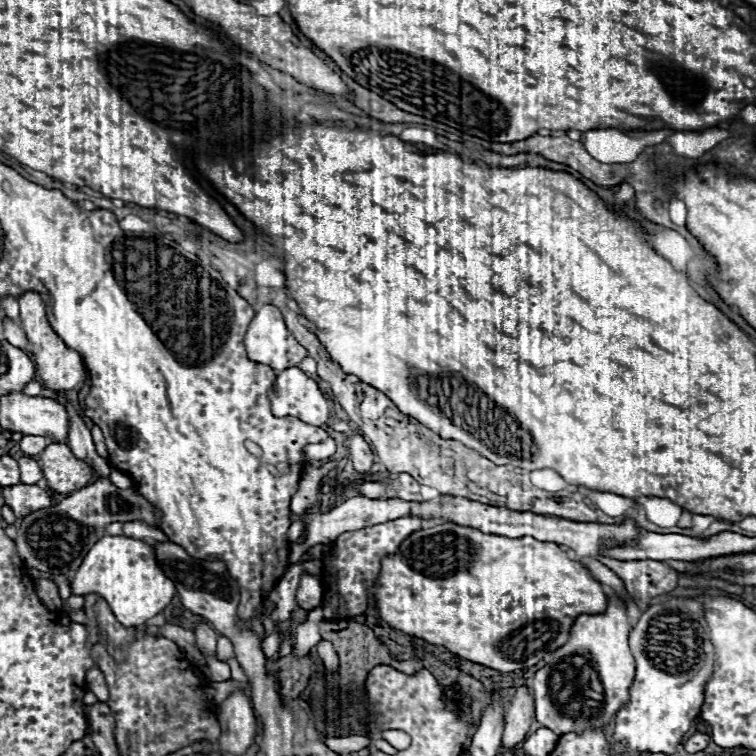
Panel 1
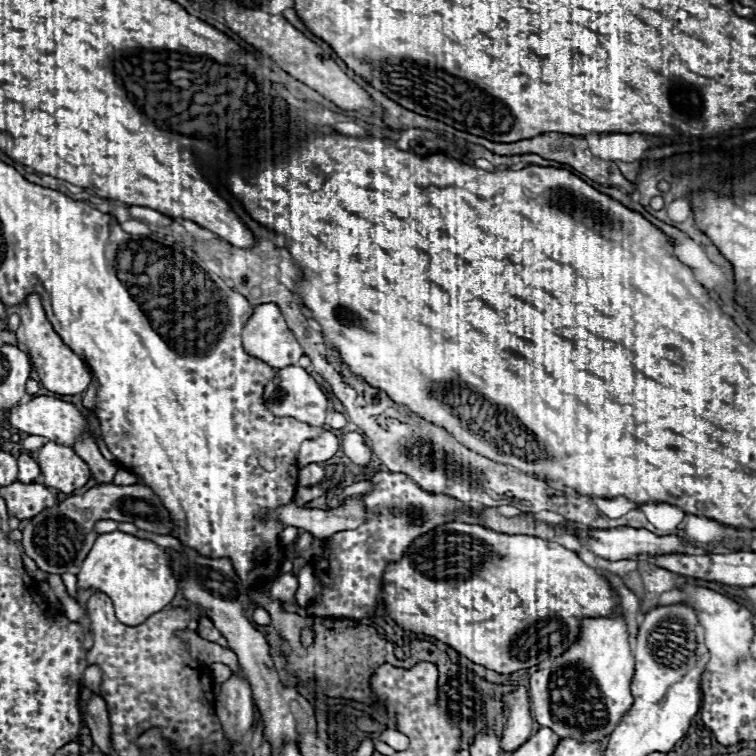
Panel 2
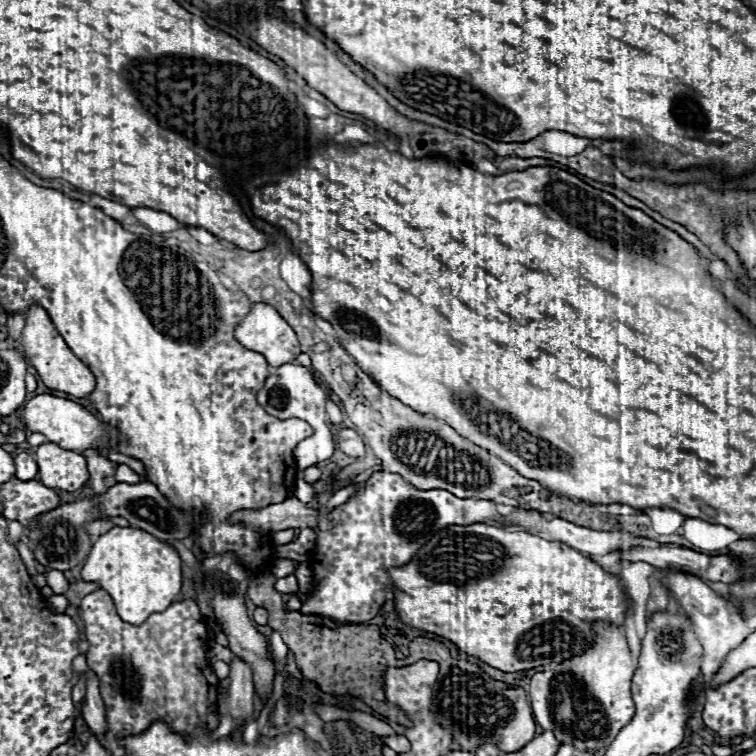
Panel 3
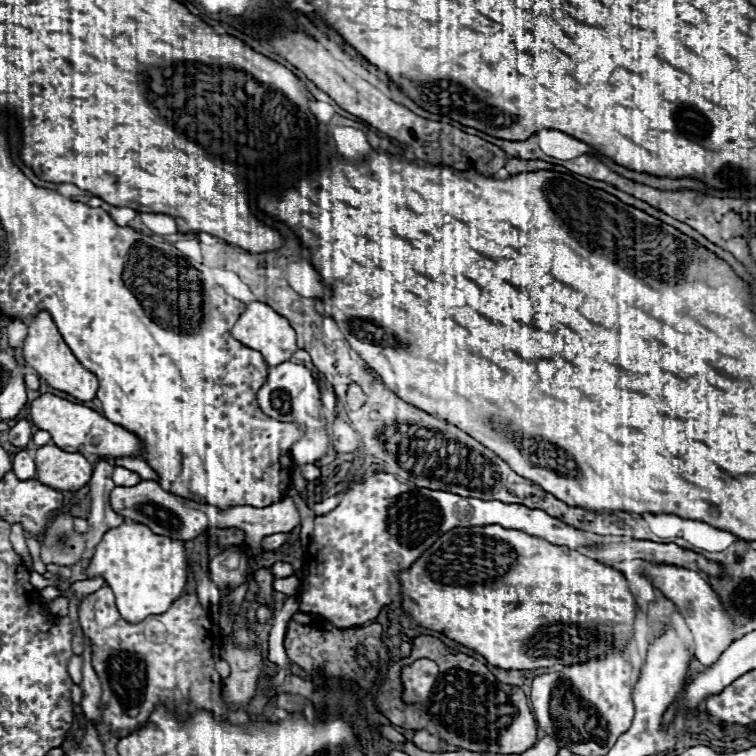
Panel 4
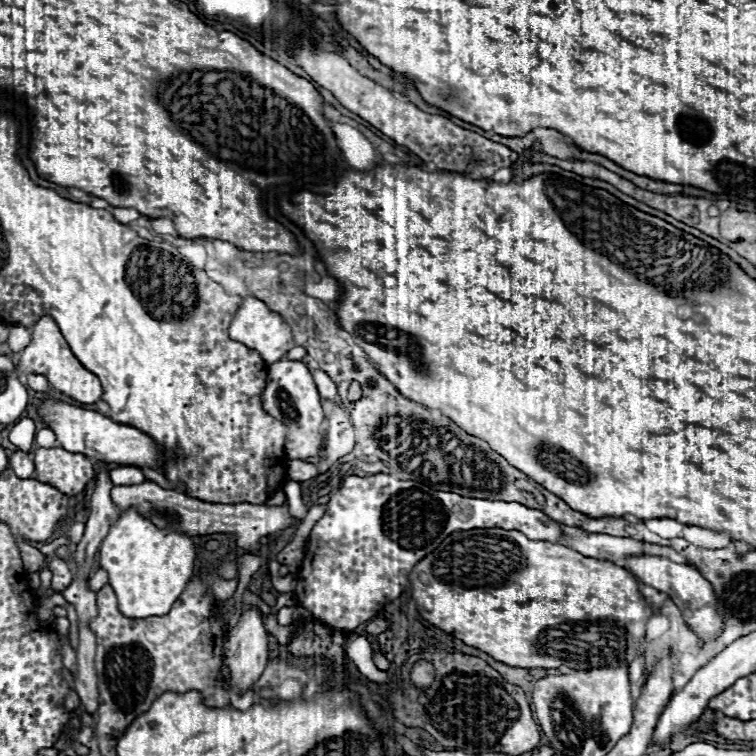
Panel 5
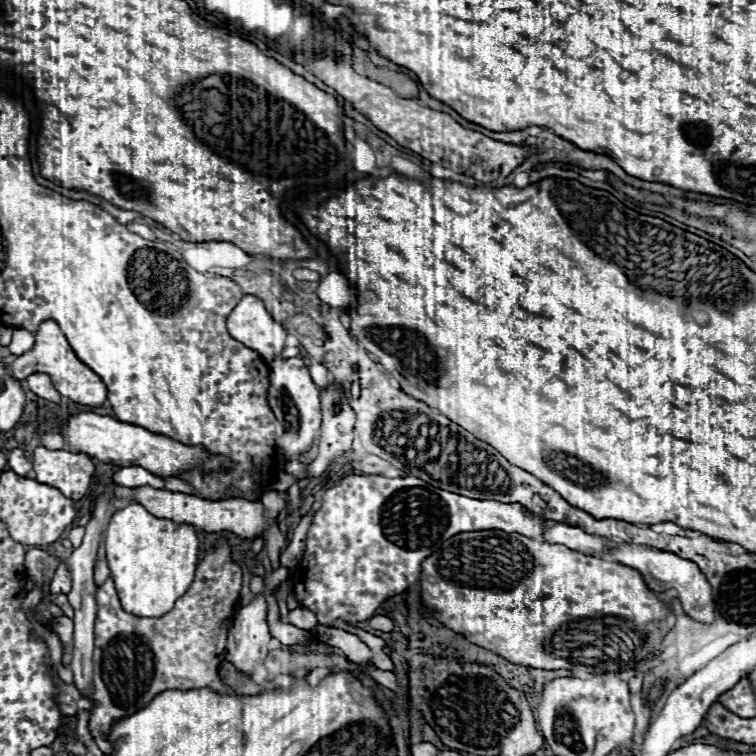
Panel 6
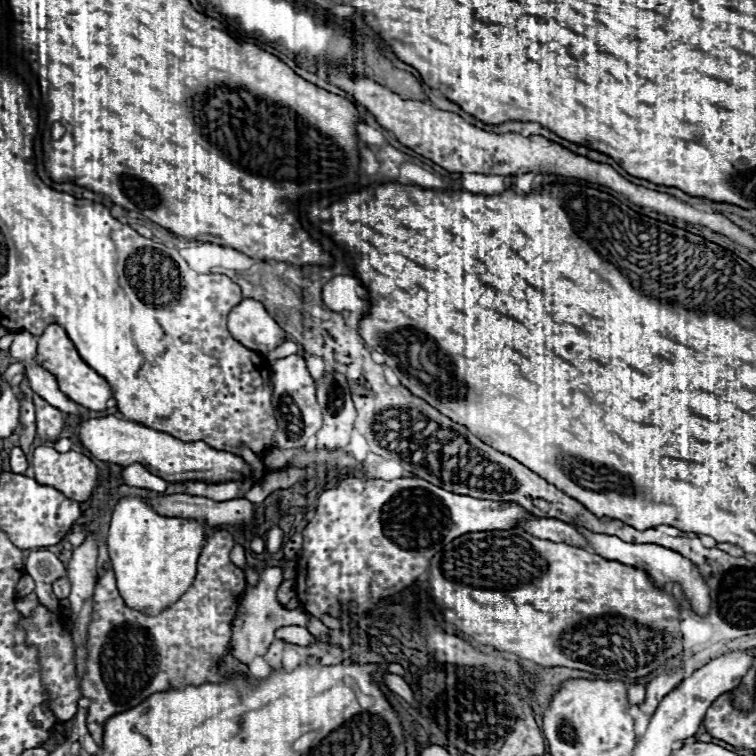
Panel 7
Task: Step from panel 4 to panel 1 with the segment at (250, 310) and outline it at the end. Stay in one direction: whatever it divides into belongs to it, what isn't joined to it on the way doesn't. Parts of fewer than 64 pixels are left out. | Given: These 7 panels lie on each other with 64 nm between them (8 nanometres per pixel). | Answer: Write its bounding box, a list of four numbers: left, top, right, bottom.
[244,304,308,372]

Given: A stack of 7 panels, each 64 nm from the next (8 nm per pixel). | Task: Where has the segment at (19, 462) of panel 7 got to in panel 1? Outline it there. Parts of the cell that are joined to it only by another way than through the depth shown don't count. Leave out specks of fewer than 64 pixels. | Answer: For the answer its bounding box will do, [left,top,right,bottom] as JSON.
[18,456,42,484]

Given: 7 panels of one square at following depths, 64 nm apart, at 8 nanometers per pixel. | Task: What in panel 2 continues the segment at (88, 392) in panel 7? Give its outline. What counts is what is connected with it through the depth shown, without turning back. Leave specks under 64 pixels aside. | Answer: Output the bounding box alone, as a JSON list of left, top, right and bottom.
[20,294,92,396]

